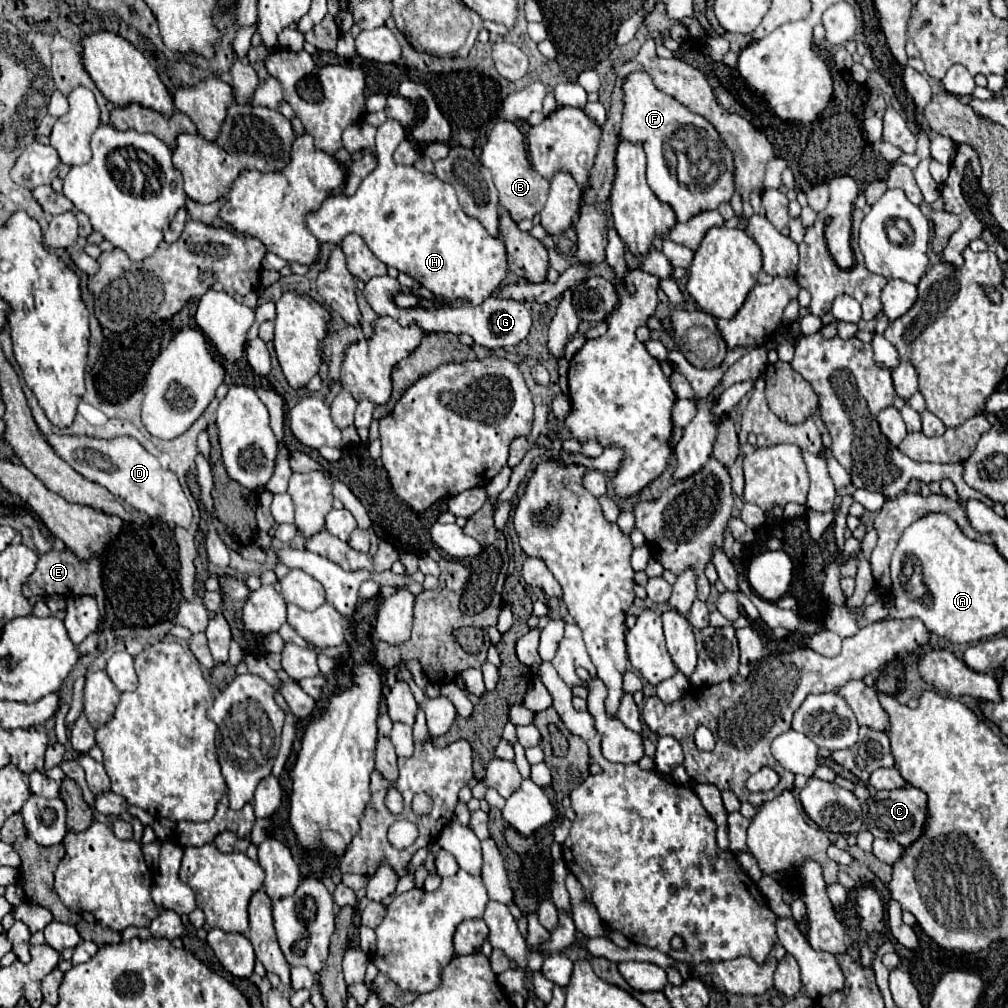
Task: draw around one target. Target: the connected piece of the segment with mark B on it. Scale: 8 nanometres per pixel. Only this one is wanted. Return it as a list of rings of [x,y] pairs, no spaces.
[[[496,122],[492,128],[488,142],[482,146],[480,162],[492,172],[496,190],[500,194],[500,204],[510,212],[514,222],[524,218],[532,220],[536,212],[544,208],[546,194],[548,194],[548,180],[544,180],[528,162],[524,134],[518,130],[514,122]]]

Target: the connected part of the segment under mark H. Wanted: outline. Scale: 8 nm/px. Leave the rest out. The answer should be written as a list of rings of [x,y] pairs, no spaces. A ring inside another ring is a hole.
[[[388,118],[376,134],[374,150],[378,154],[378,166],[374,172],[366,176],[356,194],[328,196],[316,212],[308,212],[306,228],[318,242],[330,244],[340,244],[352,232],[360,234],[386,266],[394,266],[398,272],[412,276],[436,298],[466,300],[472,306],[482,304],[506,278],[508,256],[504,242],[500,236],[490,236],[476,218],[460,208],[452,184],[392,160],[396,146],[404,138],[404,126]]]

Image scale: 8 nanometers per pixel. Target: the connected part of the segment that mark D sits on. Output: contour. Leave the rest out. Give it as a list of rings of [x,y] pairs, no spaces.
[[[48,434],[44,436],[46,442],[54,448],[54,452],[68,462],[76,472],[80,472],[84,478],[102,484],[112,494],[124,498],[128,504],[138,508],[150,518],[160,518],[168,524],[178,524],[188,528],[192,522],[192,510],[190,504],[182,492],[182,486],[172,470],[164,470],[156,456],[152,456],[148,450],[140,446],[140,442],[132,436],[118,436],[112,440],[100,440],[92,436],[60,436],[60,434]]]

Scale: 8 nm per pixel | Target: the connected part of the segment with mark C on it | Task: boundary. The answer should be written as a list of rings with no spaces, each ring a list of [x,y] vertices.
[[[904,786],[898,790],[882,790],[868,798],[866,826],[876,838],[890,838],[902,846],[910,846],[922,832],[926,820],[926,794],[914,786]]]

